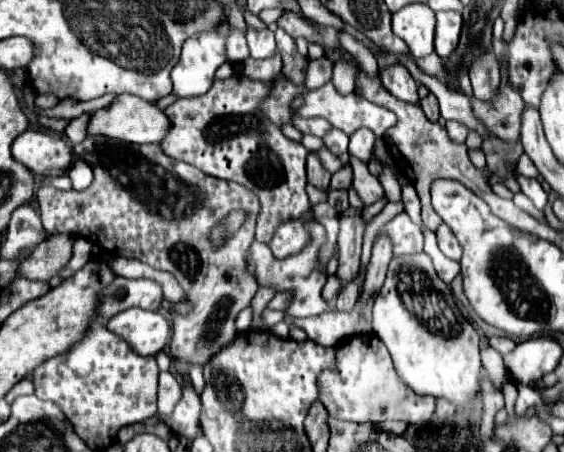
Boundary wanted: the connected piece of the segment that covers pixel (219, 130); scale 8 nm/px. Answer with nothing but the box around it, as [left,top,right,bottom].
[160,74,310,244]

